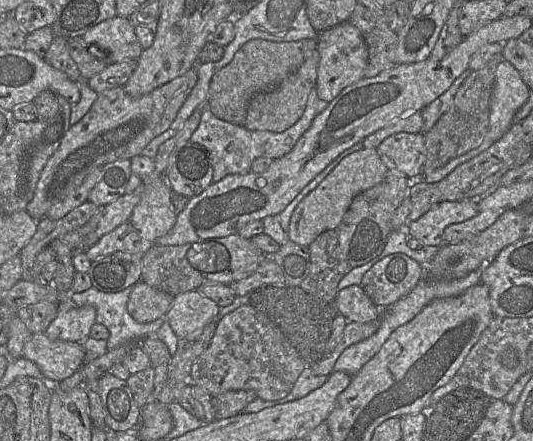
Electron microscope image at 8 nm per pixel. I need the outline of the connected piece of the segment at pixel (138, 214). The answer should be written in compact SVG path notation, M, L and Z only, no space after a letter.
M139 154L131 158L130 162L131 171L141 178L141 200L124 223L103 235L94 245L85 251L90 261L97 260L117 251L144 255L146 251L156 245L158 238L167 234L175 225L177 215L171 207L171 188L166 176L163 176L155 169L154 159Z

